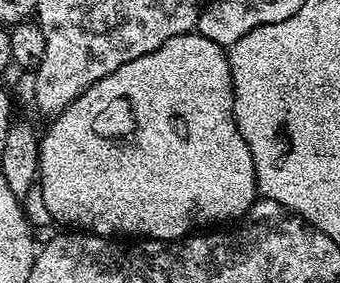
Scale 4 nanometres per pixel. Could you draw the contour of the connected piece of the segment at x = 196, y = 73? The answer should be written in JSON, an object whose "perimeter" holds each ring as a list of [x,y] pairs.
{"perimeter":[[[190,32],[183,36],[175,36],[155,52],[147,52],[147,56],[139,56],[139,60],[131,60],[115,68],[115,72],[103,76],[103,80],[99,80],[94,86],[88,86],[62,114],[56,115],[50,122],[53,123],[43,130],[39,138],[39,187],[54,223],[62,227],[99,234],[107,239],[125,236],[121,234],[137,234],[133,236],[168,244],[192,235],[198,228],[212,227],[209,226],[212,222],[225,222],[228,218],[240,219],[252,208],[253,203],[258,201],[259,191],[255,164],[251,160],[251,148],[247,148],[247,140],[243,140],[233,115],[233,81],[229,71],[229,55],[226,47],[215,44],[215,40],[207,40],[207,36],[202,34]]]}

